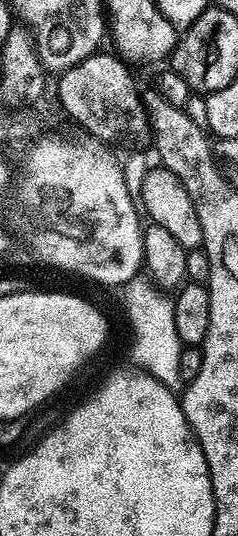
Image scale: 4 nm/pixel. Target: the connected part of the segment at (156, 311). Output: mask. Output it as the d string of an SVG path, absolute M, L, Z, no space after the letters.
M147 276L132 278L122 287L121 293L123 306L127 309L127 322L131 325L131 354L135 357L134 365L165 385L178 387L181 352L185 347L177 336L177 327L173 324L172 299Z

